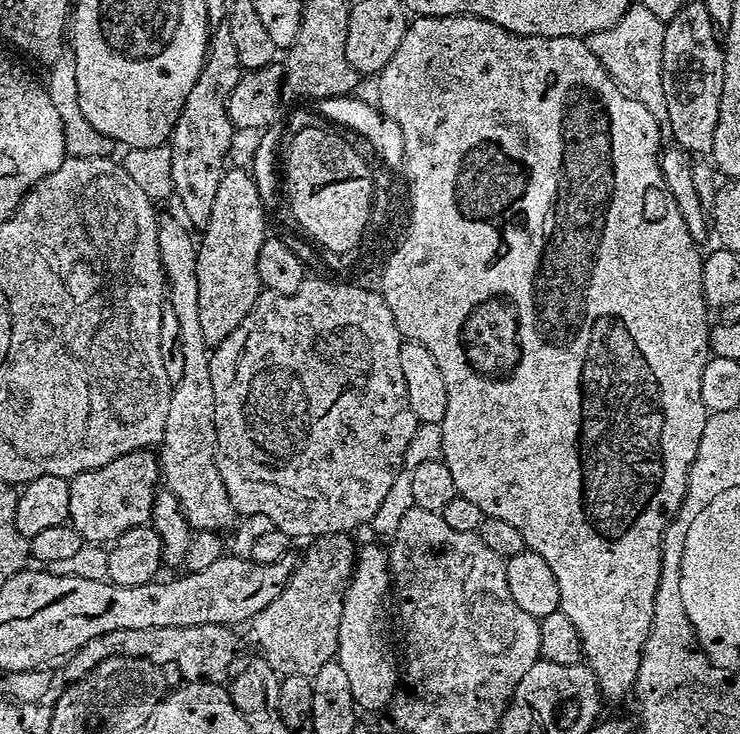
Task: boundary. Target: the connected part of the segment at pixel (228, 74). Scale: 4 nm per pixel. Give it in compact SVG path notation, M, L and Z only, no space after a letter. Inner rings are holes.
M225 22L211 33L208 55L204 57L198 82L194 82L178 114L176 124L172 127L170 137L172 191L175 199L180 199L179 211L186 217L187 223L196 230L202 230L210 222L210 210L214 210L218 182L222 182L226 171L234 131L234 125L228 116L228 96L232 88L238 86L241 75L242 67L237 47L231 38L230 26Z

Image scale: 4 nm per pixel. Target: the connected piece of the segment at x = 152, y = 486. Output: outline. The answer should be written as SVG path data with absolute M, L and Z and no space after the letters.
M152 450L122 454L106 466L80 472L69 479L70 510L68 520L78 530L81 541L107 545L134 526L148 524L156 493L162 484L162 473L157 453Z

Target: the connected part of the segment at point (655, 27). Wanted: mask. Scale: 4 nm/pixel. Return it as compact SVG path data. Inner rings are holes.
M642 2L629 3L628 9L609 25L599 28L587 37L586 43L602 66L617 84L631 92L654 114L658 126L667 130L670 126L670 110L666 110L666 94L662 94L662 42L665 21L648 10Z

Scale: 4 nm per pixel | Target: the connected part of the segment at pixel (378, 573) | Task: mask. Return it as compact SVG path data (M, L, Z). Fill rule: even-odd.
M368 544L357 553L356 569L352 582L348 586L348 594L344 599L342 622L338 628L338 663L342 670L346 670L346 678L350 681L350 688L356 699L357 709L376 712L379 708L387 709L392 703L392 697L397 695L398 685L402 680L402 668L398 663L398 652L392 649L392 640L384 629L384 599L389 599L390 589L393 587L390 571L390 556L376 544Z

